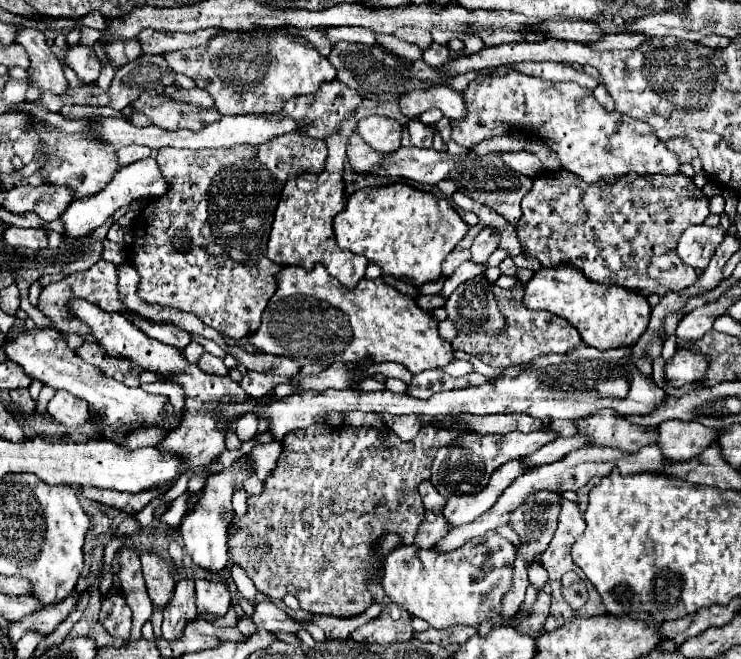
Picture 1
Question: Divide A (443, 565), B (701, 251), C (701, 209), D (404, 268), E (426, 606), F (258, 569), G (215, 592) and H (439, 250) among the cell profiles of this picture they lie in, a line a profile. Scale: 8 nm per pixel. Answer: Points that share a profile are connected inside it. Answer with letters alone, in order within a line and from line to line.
A E
B
C
D H
F
G

